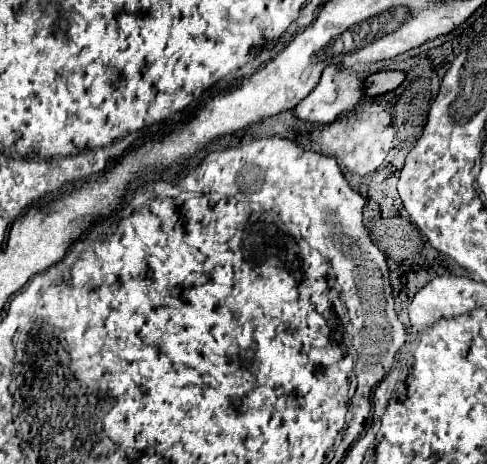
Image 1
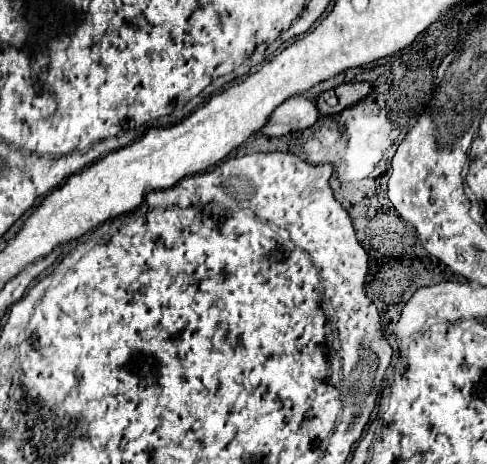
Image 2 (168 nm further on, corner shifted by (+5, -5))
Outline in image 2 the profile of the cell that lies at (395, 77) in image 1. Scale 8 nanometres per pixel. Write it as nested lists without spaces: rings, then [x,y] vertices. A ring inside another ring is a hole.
[[[353,81],[353,83],[343,83],[331,91],[325,91],[319,99],[317,99],[317,107],[321,115],[333,115],[333,113],[341,113],[343,109],[359,103],[361,99],[365,99],[369,93],[373,93],[373,85],[367,81]]]

